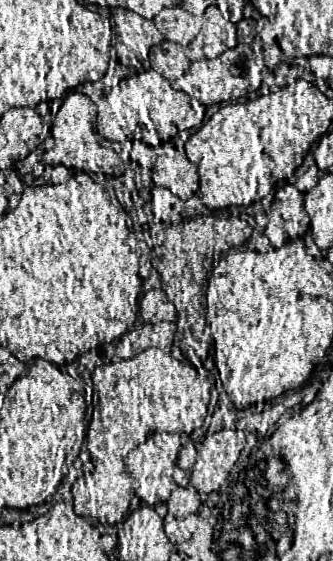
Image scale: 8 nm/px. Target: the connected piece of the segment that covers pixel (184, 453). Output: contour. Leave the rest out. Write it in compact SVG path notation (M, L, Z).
M188 441L188 443L182 447L182 451L180 451L178 465L180 465L182 469L190 469L190 467L194 465L194 461L196 461L196 459L198 459L198 451L196 451L194 443L192 443L192 441Z

